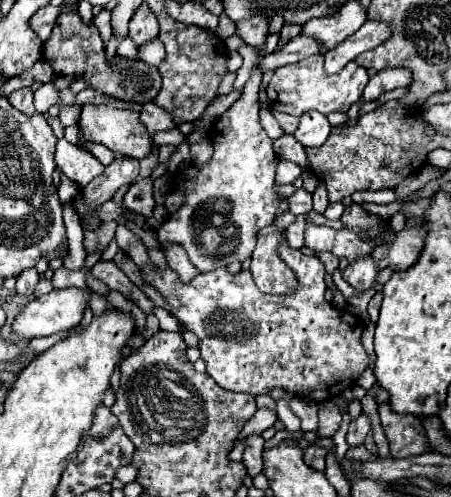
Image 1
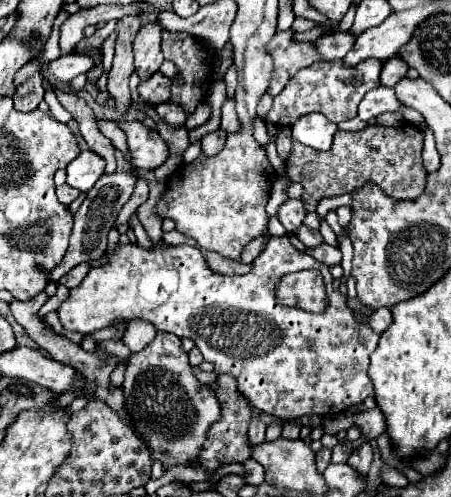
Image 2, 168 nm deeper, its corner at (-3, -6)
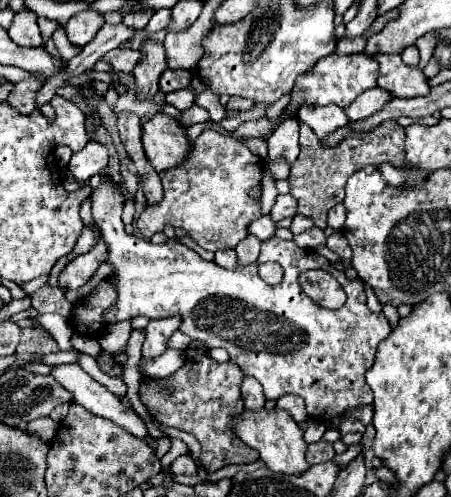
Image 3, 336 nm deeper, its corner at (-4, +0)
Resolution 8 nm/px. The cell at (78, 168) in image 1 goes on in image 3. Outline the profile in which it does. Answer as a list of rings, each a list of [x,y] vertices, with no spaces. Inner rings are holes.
[[[88,141],[88,145],[82,151],[72,155],[68,169],[78,183],[86,183],[92,175],[102,173],[106,165],[108,165],[108,149],[98,141]]]

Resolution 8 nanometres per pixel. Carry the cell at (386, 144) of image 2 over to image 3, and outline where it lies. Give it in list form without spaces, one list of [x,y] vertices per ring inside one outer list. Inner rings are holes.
[[[384,121],[372,131],[348,133],[348,137],[334,147],[320,145],[320,139],[312,133],[312,129],[308,129],[308,125],[300,125],[300,155],[292,163],[292,171],[288,177],[292,185],[290,193],[298,201],[298,213],[310,217],[316,227],[324,229],[328,209],[344,201],[344,185],[348,177],[352,177],[352,173],[364,169],[366,165],[404,165],[404,141],[406,133],[396,121]]]

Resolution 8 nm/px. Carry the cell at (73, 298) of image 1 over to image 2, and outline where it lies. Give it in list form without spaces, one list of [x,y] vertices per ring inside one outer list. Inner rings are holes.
[[[287,235],[271,237],[263,253],[253,261],[251,271],[237,277],[213,273],[207,267],[201,251],[189,245],[161,245],[155,249],[143,249],[133,243],[117,243],[117,247],[105,253],[105,257],[107,263],[91,267],[85,281],[77,289],[71,289],[71,297],[59,307],[59,319],[65,329],[87,335],[117,321],[141,319],[159,331],[169,331],[177,337],[191,337],[199,349],[207,345],[203,349],[203,357],[205,361],[215,363],[215,373],[233,375],[237,379],[239,391],[243,391],[255,409],[279,419],[299,419],[303,415],[333,417],[353,405],[361,405],[369,395],[373,395],[367,367],[369,355],[377,349],[379,335],[369,327],[369,323],[357,319],[355,311],[347,307],[345,295],[333,289],[329,267],[315,261],[311,255],[297,251]],[[299,269],[319,269],[323,273],[329,295],[327,311],[309,313],[277,303],[275,287],[279,285],[279,277]]]

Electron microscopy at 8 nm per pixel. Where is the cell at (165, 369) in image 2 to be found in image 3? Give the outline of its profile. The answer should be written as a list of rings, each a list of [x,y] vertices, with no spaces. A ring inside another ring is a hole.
[[[180,317],[150,321],[146,327],[146,341],[142,345],[142,359],[156,359],[168,349],[168,339],[178,329]]]

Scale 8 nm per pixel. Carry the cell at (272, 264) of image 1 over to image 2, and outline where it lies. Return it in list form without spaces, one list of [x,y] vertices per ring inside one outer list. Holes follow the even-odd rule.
[[[301,271],[285,275],[277,287],[277,299],[283,305],[293,305],[303,311],[325,311],[327,293],[323,275],[319,271]]]

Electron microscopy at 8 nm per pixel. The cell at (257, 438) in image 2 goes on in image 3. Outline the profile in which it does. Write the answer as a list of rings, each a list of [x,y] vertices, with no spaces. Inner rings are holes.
[[[244,377],[240,389],[242,389],[242,399],[244,399],[244,405],[246,405],[248,411],[260,411],[260,409],[264,409],[266,399],[264,399],[264,393],[262,393],[260,383],[256,379]]]

